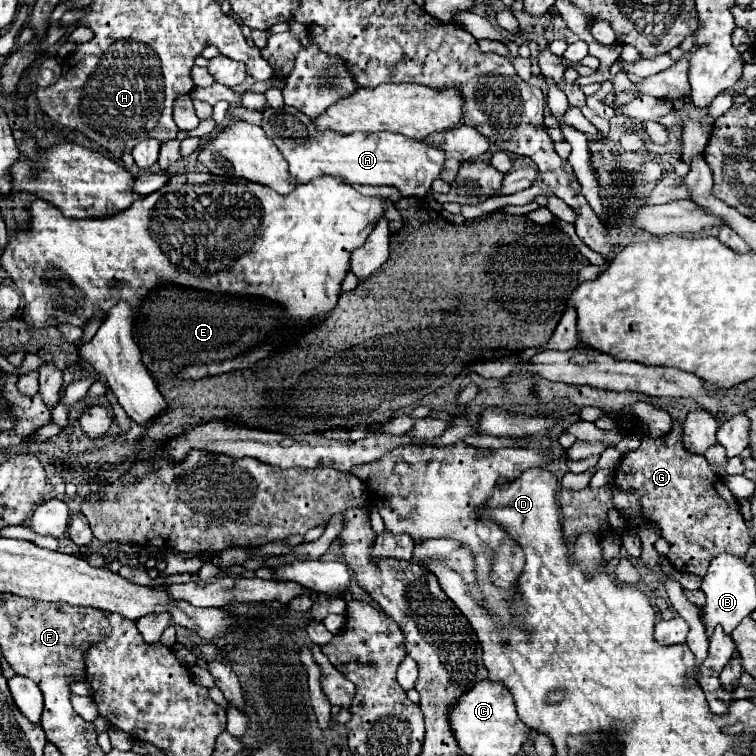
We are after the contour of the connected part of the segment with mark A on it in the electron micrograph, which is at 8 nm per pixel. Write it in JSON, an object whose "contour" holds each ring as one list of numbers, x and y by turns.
{"contour":[[282,106,278,110,268,108,264,110,264,120,262,128,268,138,278,146,278,150,284,154,284,158,290,164,290,174,298,180,298,184,306,184,308,180,314,180,316,176,328,174,328,176,342,176,350,184,388,184,400,190,402,196,418,196,422,198,432,182,440,176,442,166,444,166,444,152,436,146,426,146,420,140,410,140,402,134,392,134,392,132,376,132,376,134,364,134,364,132,354,132,348,136,336,134,336,132,318,132,308,116,298,112,296,108]]}

